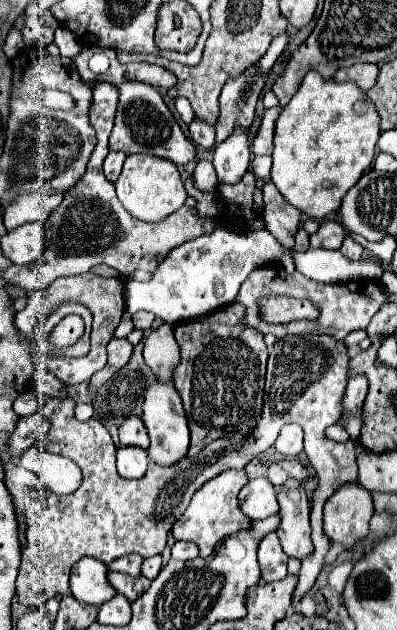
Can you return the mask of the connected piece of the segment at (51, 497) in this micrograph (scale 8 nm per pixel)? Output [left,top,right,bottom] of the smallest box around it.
[16,334,358,610]

